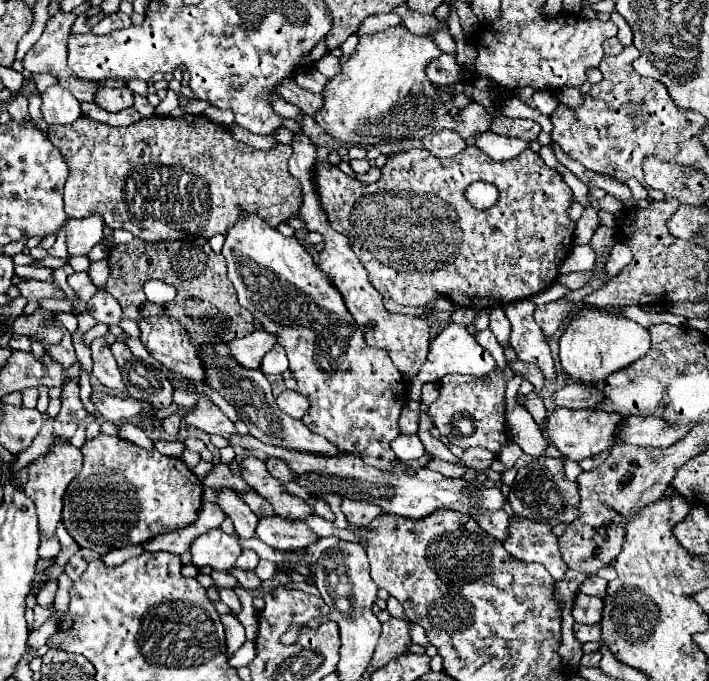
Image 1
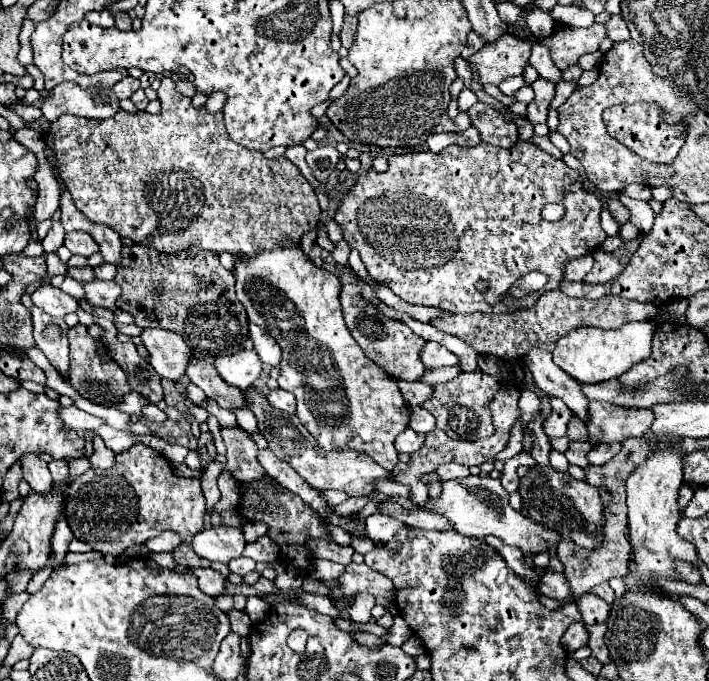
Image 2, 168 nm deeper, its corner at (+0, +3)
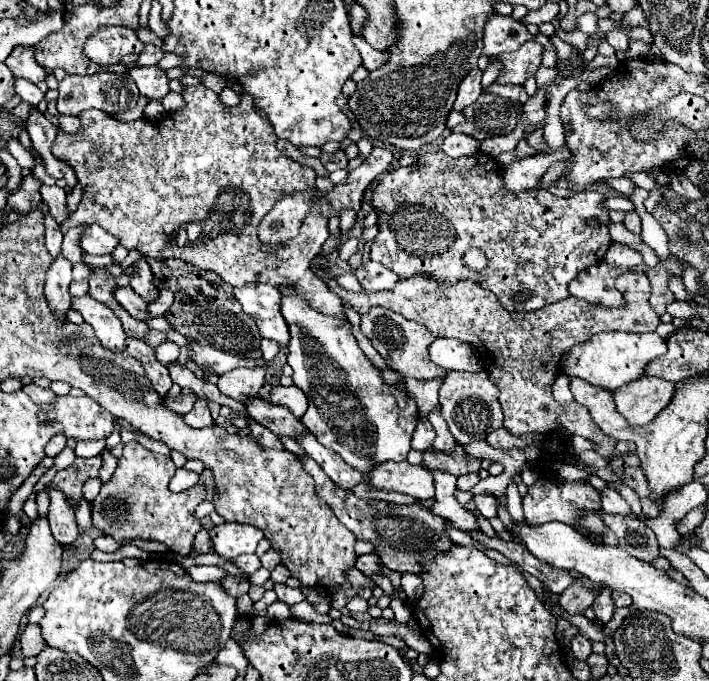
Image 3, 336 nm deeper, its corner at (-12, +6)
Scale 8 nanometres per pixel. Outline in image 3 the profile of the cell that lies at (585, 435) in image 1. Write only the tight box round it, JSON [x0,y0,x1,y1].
[612,377,674,427]

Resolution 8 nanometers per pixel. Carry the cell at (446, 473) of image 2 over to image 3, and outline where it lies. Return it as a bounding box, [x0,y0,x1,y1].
[458,473,480,491]

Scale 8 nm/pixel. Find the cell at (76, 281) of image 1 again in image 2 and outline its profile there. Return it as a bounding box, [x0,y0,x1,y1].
[84,280,120,312]

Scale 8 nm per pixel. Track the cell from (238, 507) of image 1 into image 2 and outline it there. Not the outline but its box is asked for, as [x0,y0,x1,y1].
[244,538,280,562]

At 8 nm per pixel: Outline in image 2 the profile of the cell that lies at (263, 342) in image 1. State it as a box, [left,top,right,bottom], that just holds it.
[214,350,262,390]

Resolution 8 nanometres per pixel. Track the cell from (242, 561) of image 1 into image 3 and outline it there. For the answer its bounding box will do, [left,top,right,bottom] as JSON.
[234,555,262,575]

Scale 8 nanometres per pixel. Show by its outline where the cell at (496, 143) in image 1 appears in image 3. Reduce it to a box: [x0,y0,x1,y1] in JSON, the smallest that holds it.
[442,133,480,157]

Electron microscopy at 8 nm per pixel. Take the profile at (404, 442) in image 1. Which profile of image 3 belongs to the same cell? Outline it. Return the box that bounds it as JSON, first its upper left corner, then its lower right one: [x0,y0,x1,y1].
[412,417,436,451]

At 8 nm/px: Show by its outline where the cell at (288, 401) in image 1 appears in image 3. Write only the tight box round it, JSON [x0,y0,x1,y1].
[270,385,308,419]

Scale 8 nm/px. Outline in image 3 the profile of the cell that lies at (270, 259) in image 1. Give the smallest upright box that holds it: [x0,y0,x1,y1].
[280,291,418,471]

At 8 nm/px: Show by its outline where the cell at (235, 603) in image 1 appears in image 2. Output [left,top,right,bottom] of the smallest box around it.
[188,568,224,596]

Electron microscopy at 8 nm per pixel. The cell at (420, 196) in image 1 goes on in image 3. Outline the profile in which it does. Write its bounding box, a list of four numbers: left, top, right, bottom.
[370,151,612,311]

